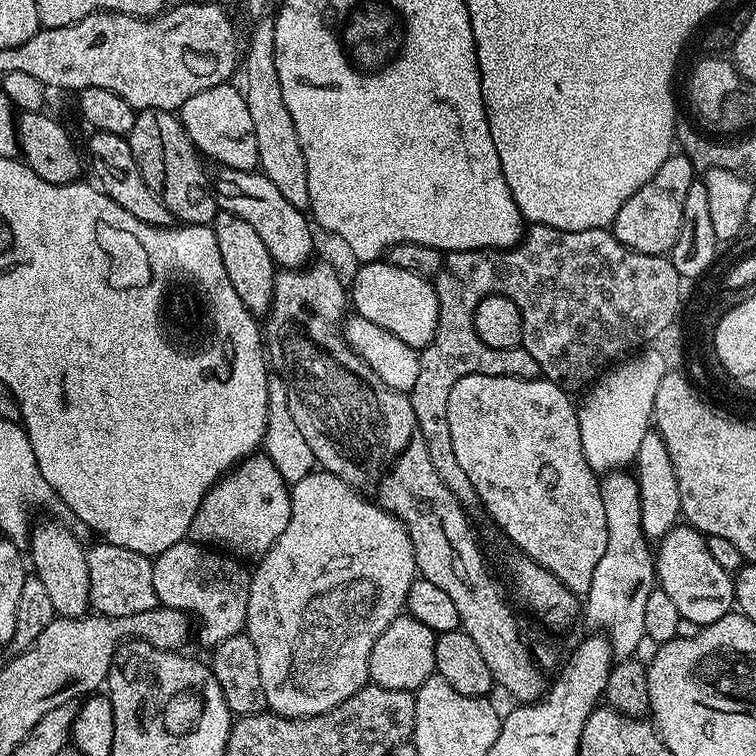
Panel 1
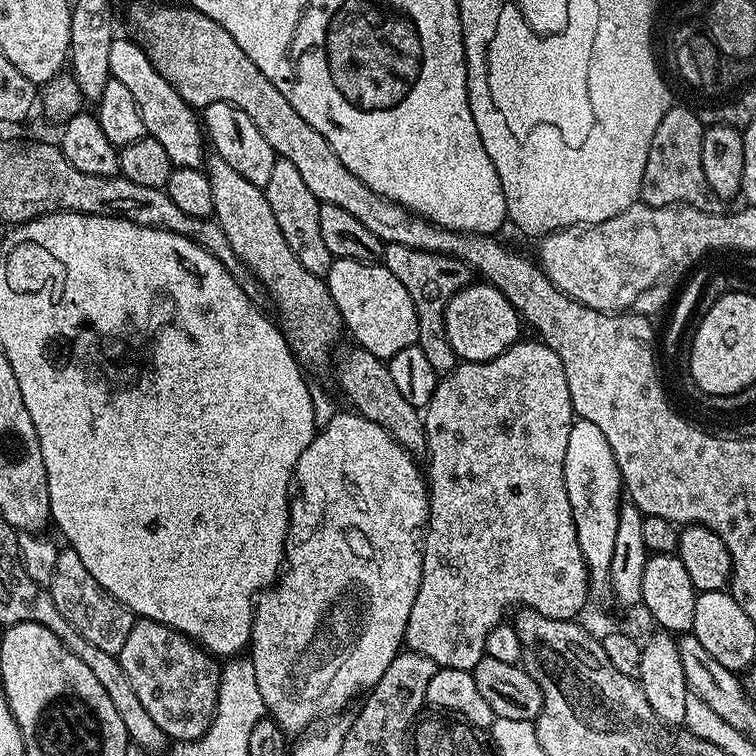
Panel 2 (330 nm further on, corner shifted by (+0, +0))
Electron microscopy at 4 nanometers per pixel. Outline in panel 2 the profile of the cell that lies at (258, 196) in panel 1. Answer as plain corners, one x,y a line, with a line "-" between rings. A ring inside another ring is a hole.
113,39
110,46
110,77
111,79
123,82
138,102
138,110
142,114
144,131
154,138
166,149
166,155
170,162
177,168
198,168
203,169
206,163
206,134
202,129
201,121
198,119
197,109
187,104
158,74
158,70
150,62
150,58
144,53
143,46
135,39
128,40

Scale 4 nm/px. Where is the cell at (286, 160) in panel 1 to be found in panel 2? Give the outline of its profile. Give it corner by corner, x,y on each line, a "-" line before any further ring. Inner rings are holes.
278,158
274,162
270,182
263,190
266,194
266,202
270,202
270,210
274,210
274,218
278,221
279,228
282,229
282,238
286,238
290,250
294,250
294,258
298,258
298,262
302,262
302,266
306,266
310,274
327,277
334,257
322,239
322,229
318,223
318,210
321,203
318,198
314,198
314,194
310,194
298,170
291,162

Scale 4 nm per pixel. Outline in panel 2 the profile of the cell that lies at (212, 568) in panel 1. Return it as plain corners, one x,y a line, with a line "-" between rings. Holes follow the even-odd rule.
140,618
133,623
118,659
146,714
154,718
169,741
201,740
216,712
221,669
217,657
178,630

